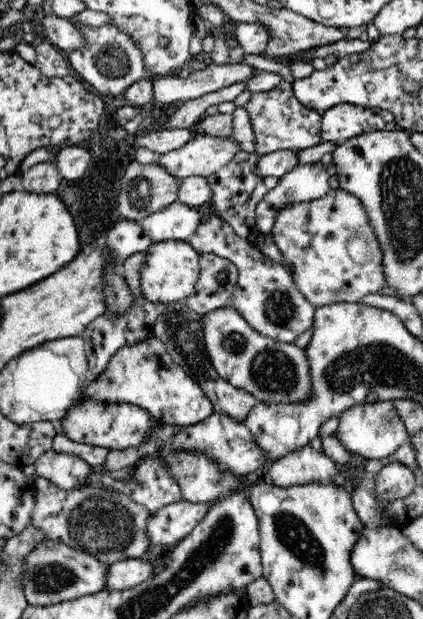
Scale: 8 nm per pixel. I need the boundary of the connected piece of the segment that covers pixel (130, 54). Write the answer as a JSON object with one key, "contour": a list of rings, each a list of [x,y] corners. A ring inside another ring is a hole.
{"contour":[[[110,24],[99,28],[82,26],[79,29],[86,36],[86,47],[74,51],[68,56],[68,62],[73,74],[95,93],[116,96],[122,94],[126,87],[132,83],[148,77],[149,73],[144,67],[142,51],[136,48],[126,32],[118,30]]]}

